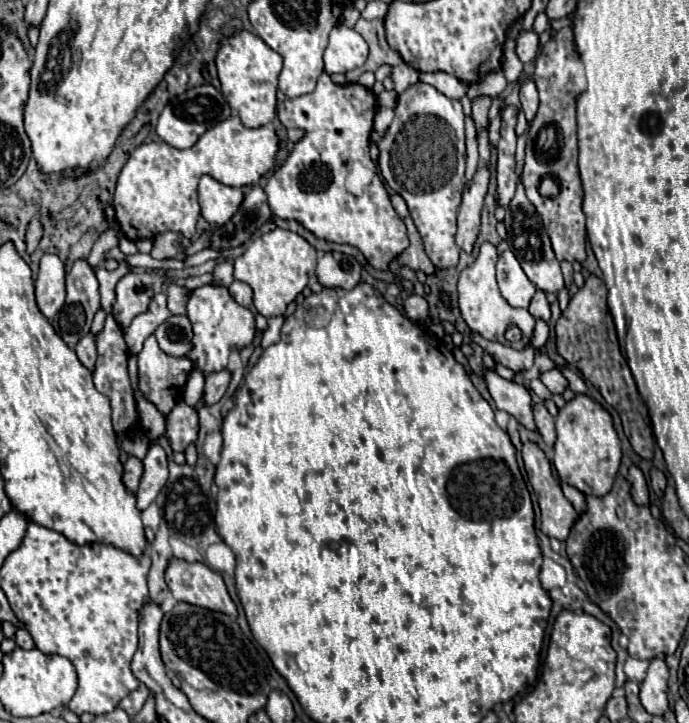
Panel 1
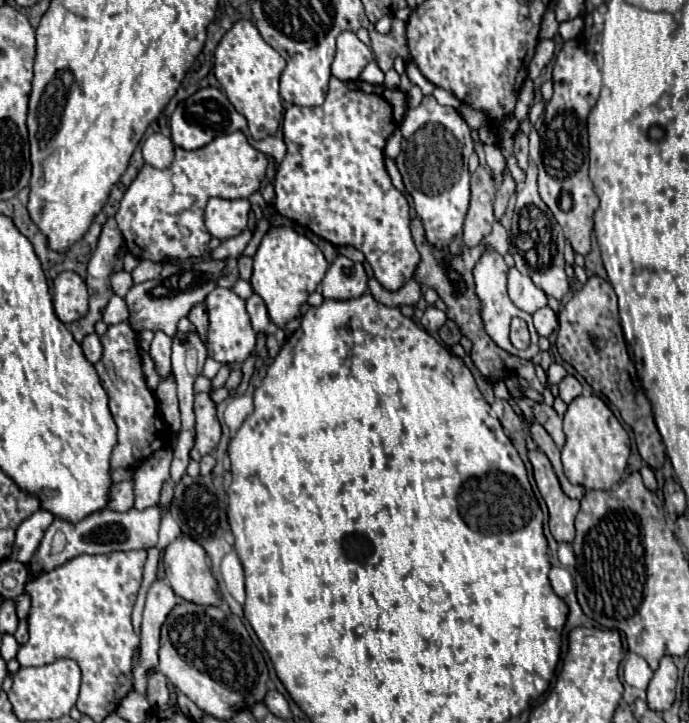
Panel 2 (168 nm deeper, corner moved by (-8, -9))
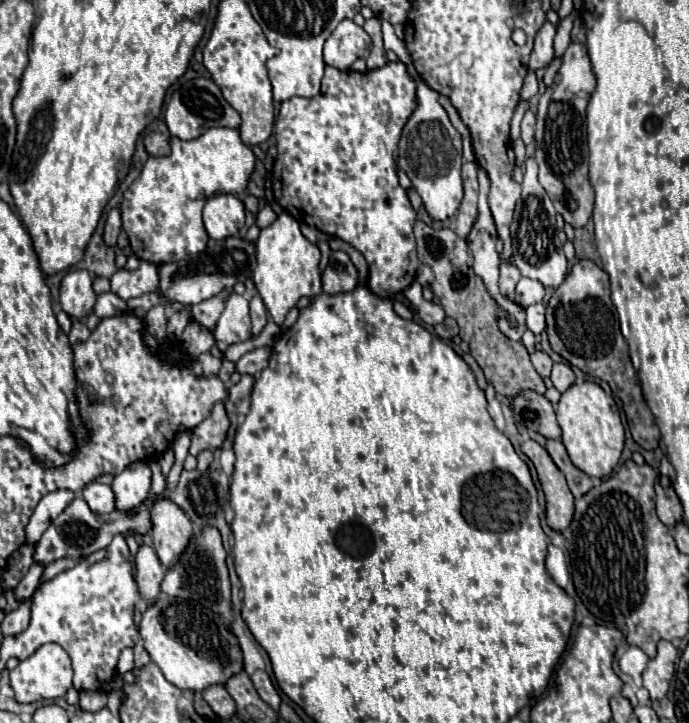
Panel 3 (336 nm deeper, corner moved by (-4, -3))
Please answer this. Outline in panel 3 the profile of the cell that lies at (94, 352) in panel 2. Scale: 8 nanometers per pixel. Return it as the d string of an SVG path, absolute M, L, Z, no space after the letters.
M74 320L74 324L72 324L72 330L70 330L70 334L68 334L68 338L70 338L70 344L84 342L84 340L88 340L88 336L90 336L90 330L88 330L88 326L86 326L84 322L80 322L80 320Z

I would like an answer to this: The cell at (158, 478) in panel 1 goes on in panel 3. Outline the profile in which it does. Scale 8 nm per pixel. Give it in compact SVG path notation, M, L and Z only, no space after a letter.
M146 462L130 464L122 474L116 474L112 482L112 490L116 494L116 508L128 510L138 506L148 494L152 486L152 470Z

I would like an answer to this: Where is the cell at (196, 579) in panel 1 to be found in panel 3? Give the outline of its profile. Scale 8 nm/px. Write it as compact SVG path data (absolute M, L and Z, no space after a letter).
M160 500L152 506L152 542L166 568L176 564L176 556L184 552L184 544L192 540L192 532L192 522L172 500Z

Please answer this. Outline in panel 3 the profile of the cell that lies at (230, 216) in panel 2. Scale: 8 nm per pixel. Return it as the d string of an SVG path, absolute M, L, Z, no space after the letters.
M218 194L206 200L204 226L210 238L224 240L238 236L244 228L244 204L234 194Z

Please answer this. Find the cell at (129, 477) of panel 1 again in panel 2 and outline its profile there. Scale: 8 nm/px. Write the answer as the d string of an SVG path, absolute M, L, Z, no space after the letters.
M132 480L120 482L120 484L112 486L108 496L110 496L110 498L108 498L108 504L106 504L108 510L116 510L116 512L126 512L126 510L130 510L130 508L132 508L132 502L134 502Z

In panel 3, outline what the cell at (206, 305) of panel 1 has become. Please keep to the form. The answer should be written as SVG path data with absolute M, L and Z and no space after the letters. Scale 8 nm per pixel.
M230 292L228 300L224 304L224 312L222 312L216 328L212 330L216 346L220 350L226 350L228 346L250 338L248 300L236 292Z

